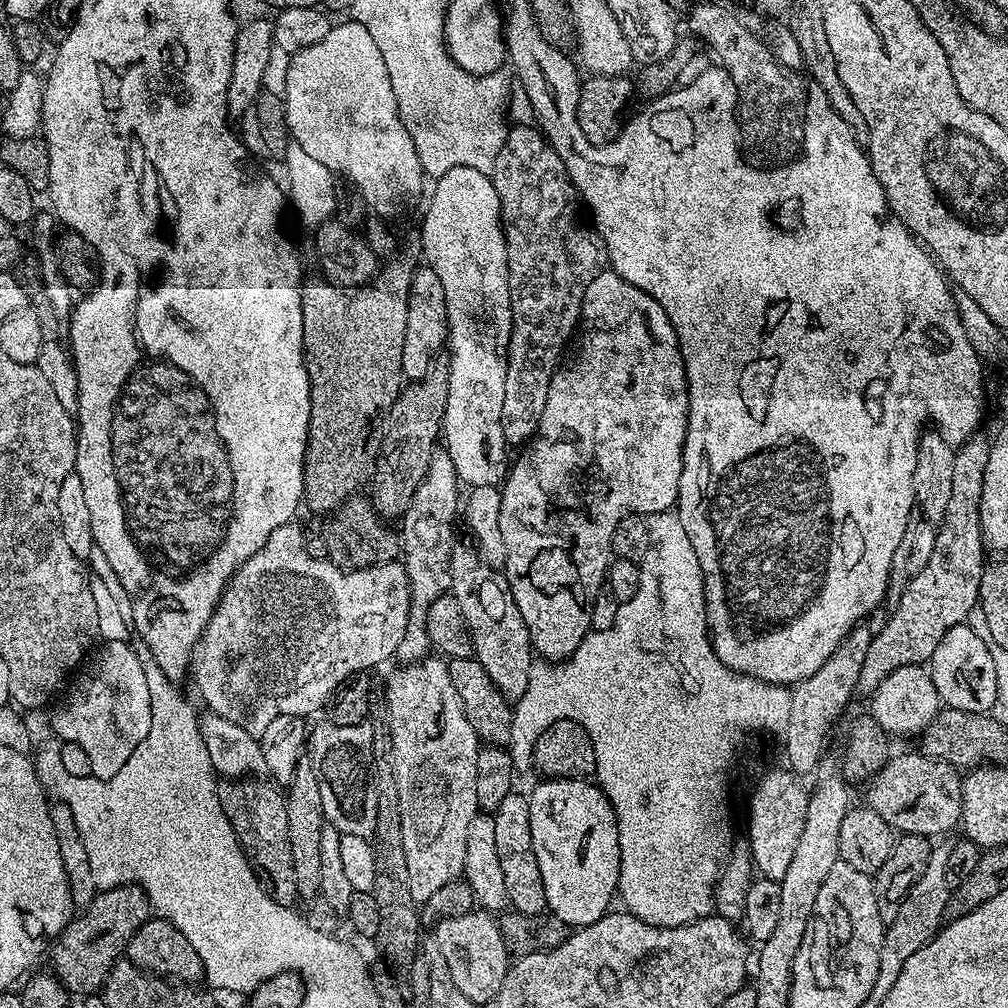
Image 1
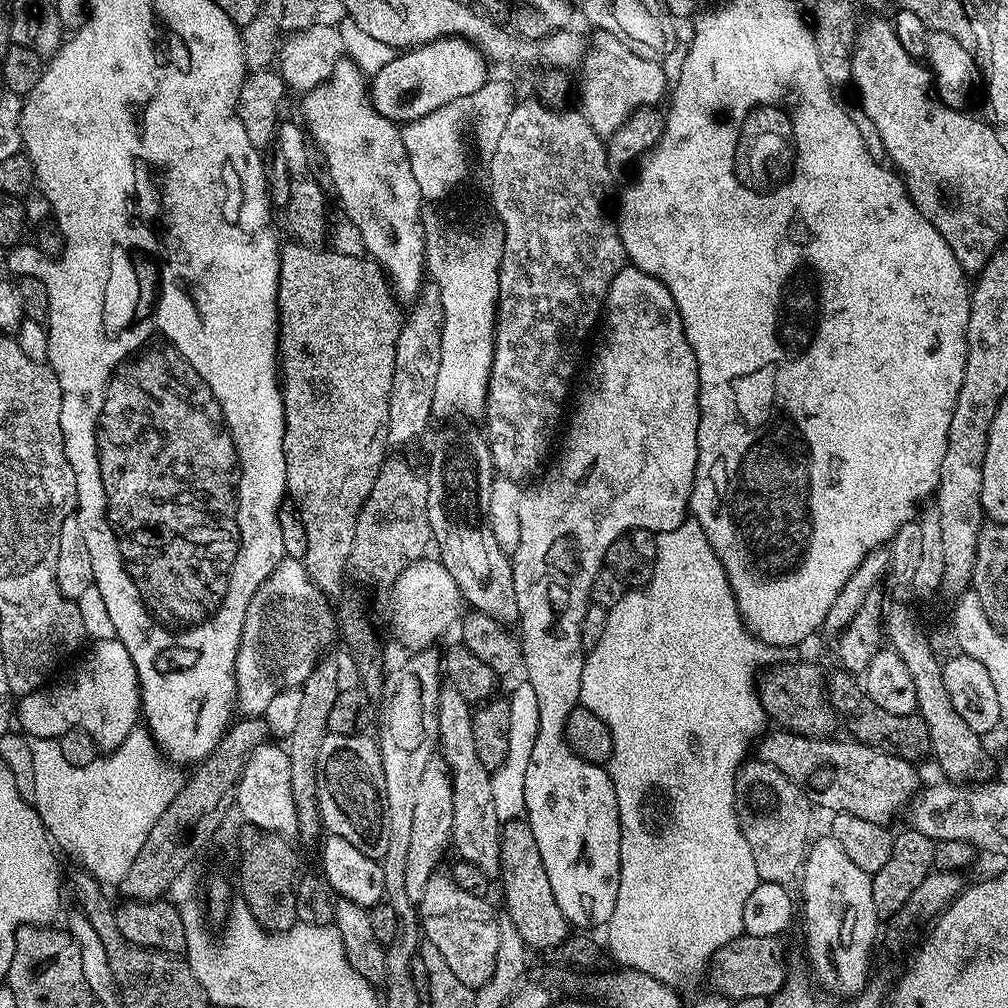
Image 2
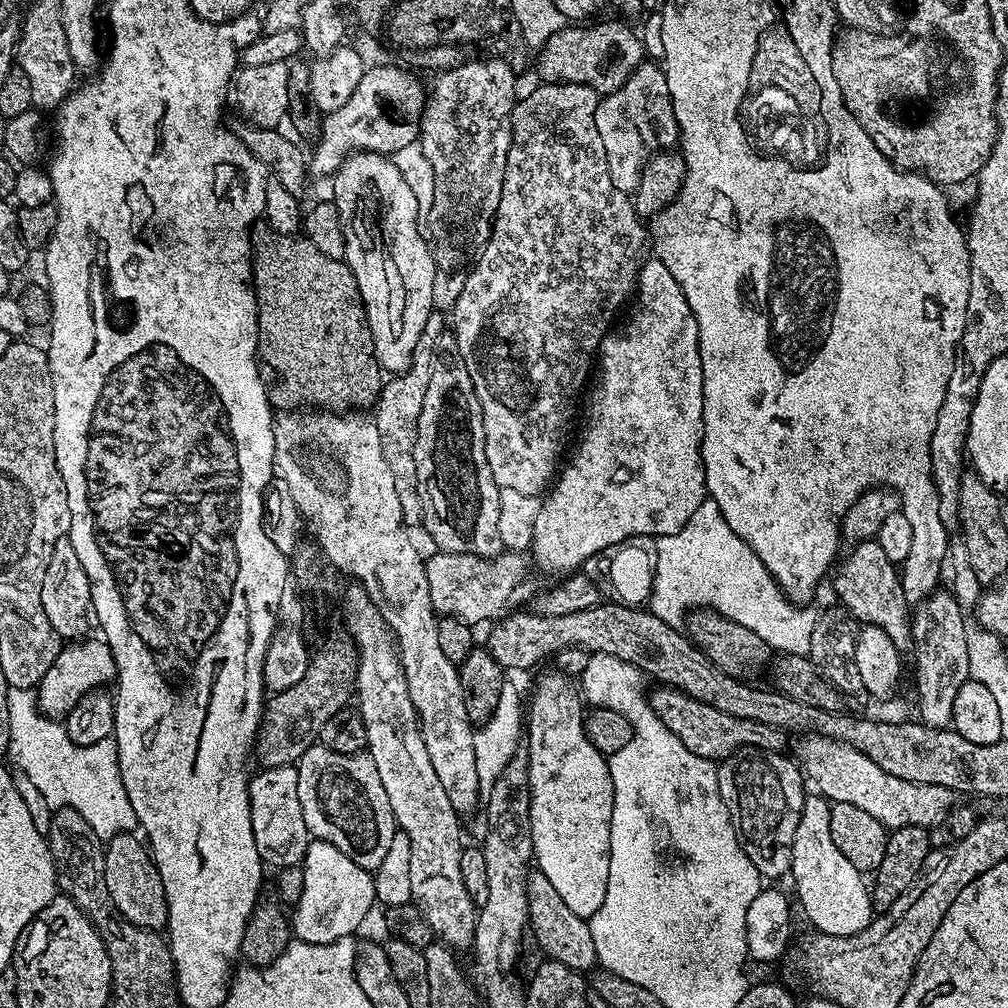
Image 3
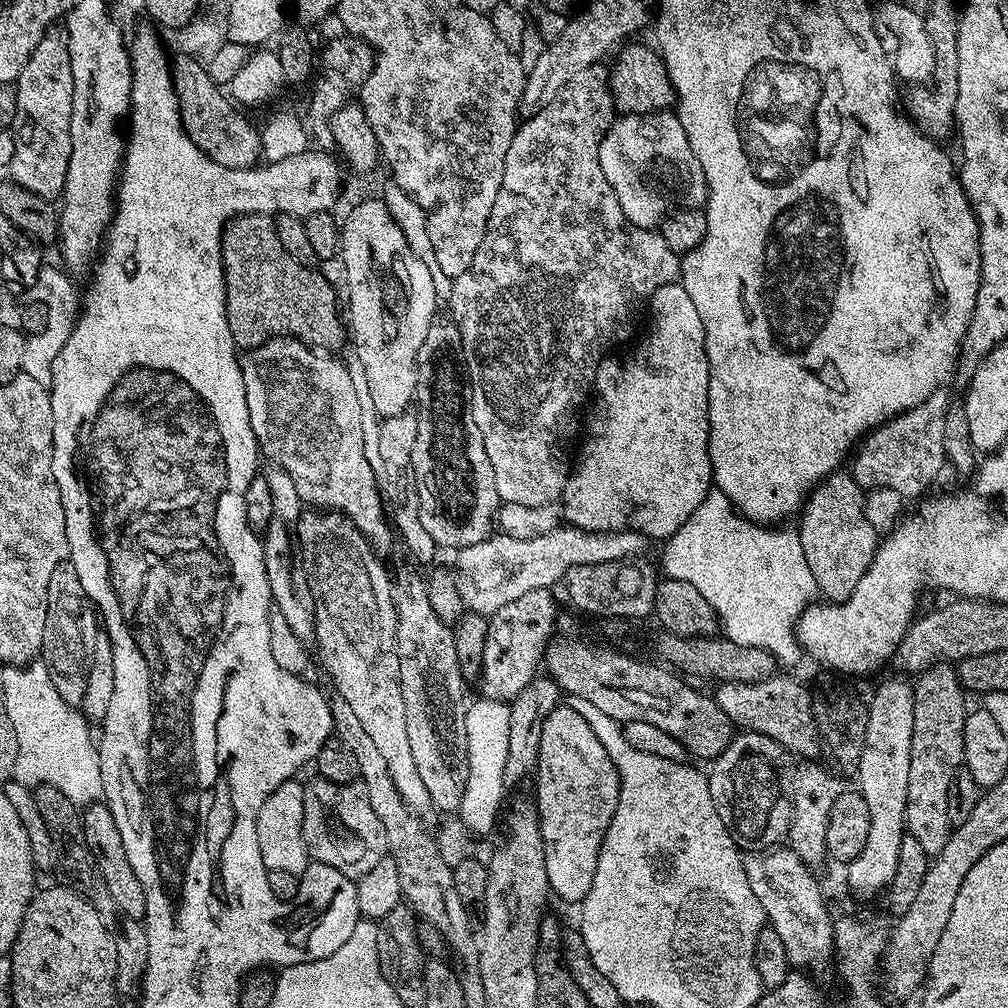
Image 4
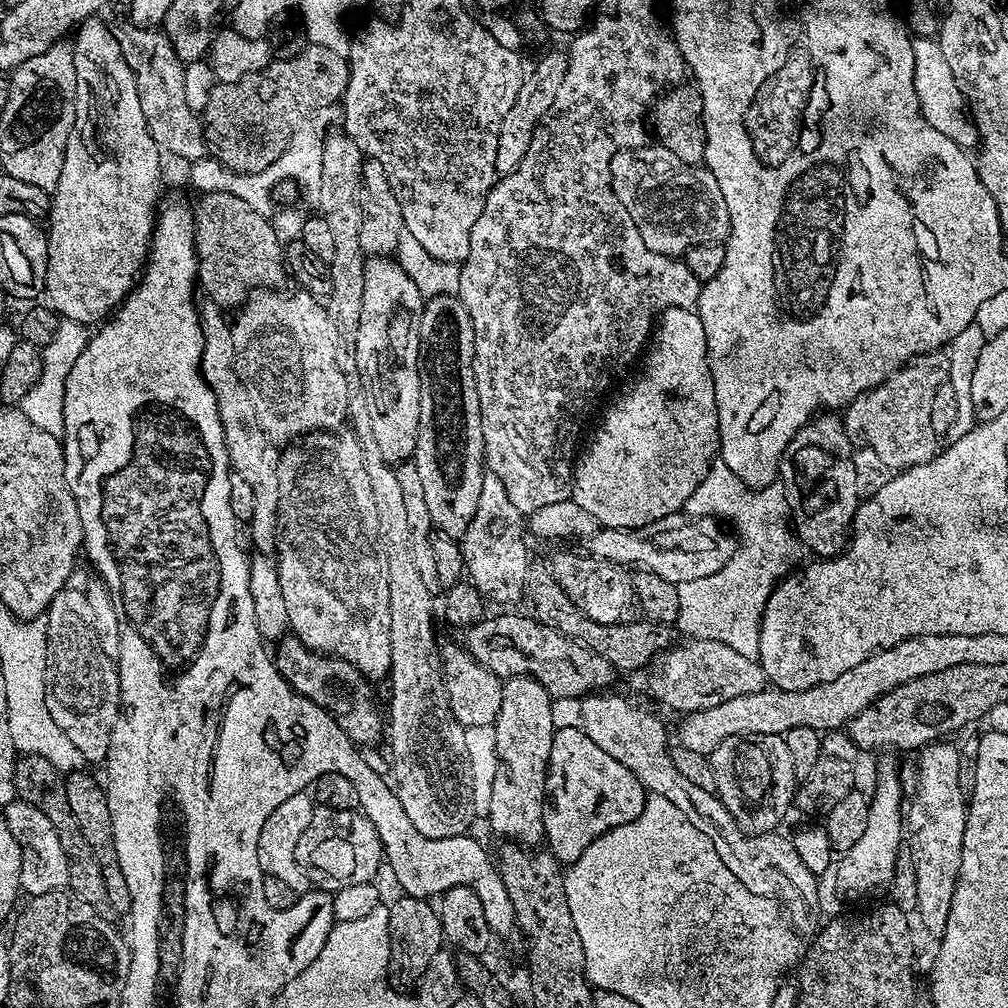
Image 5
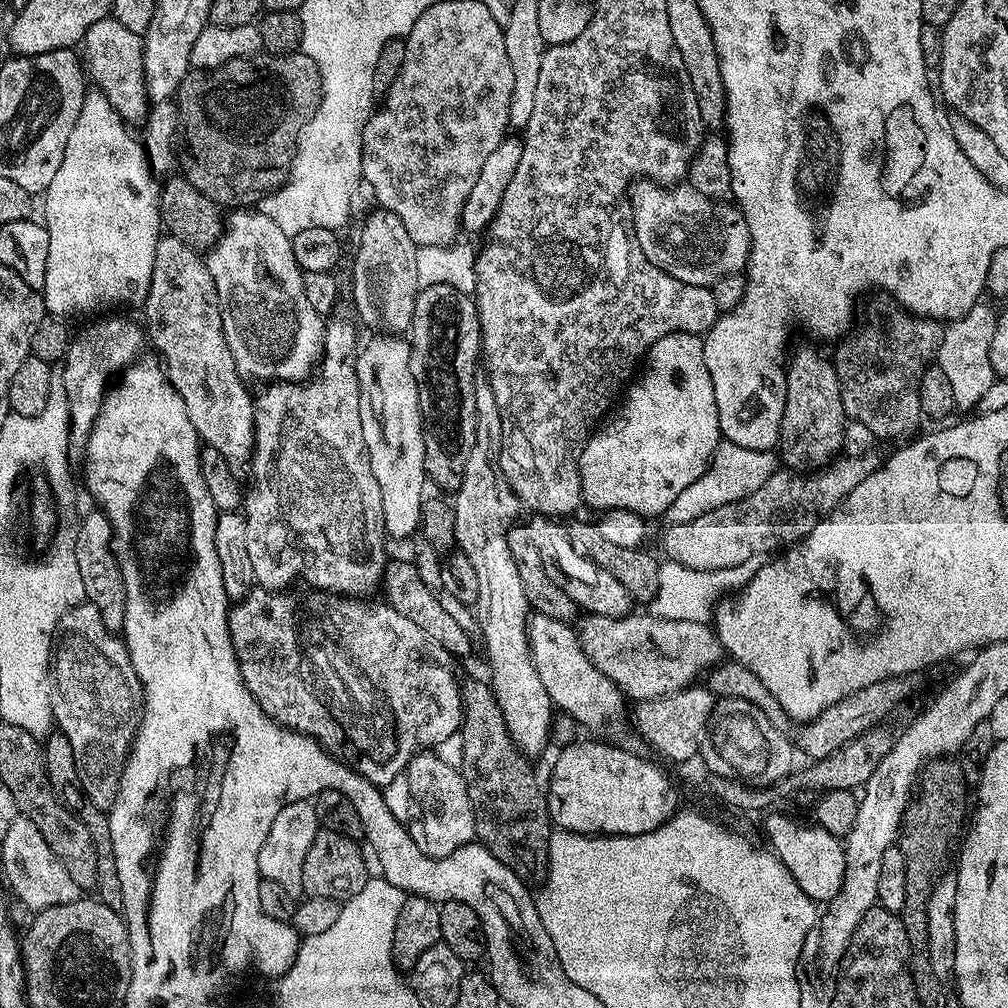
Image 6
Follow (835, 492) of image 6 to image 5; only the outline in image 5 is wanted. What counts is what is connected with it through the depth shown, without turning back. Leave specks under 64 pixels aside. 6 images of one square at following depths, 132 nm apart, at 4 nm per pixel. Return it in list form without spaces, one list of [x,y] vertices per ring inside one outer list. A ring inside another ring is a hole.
[[[678,511],[641,528],[601,527],[593,536],[587,537],[586,552],[593,560],[605,565],[653,572],[658,574],[658,578],[666,578],[666,582],[677,585],[694,582],[694,578],[710,578],[710,574],[718,574],[718,570],[730,562],[736,553],[738,540],[724,528],[727,527],[715,516],[691,517]]]

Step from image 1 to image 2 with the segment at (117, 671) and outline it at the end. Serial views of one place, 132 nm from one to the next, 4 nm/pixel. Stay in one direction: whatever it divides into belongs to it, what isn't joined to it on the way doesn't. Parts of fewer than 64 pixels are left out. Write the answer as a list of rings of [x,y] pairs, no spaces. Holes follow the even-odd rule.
[[[109,638],[98,641],[86,652],[57,684],[41,686],[15,701],[14,720],[23,735],[38,740],[55,740],[65,736],[71,728],[80,728],[94,738],[101,753],[107,754],[122,746],[138,727],[142,716],[140,683],[130,650],[126,650],[120,640]]]

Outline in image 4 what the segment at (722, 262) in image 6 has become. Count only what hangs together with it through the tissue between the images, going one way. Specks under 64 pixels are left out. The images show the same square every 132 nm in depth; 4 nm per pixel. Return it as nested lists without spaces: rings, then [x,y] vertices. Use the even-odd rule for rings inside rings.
[[[675,111],[630,112],[613,119],[602,138],[598,162],[606,182],[618,194],[622,214],[634,226],[655,229],[669,215],[672,207],[700,210],[708,202],[708,183],[702,166],[690,150],[690,138],[682,130]]]

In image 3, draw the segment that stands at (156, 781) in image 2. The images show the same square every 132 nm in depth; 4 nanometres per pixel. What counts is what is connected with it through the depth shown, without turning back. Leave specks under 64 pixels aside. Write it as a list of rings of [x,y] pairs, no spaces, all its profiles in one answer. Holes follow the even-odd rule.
[[[9,688],[10,706],[10,746],[7,759],[16,763],[15,767],[24,772],[34,782],[34,787],[42,793],[42,798],[53,809],[73,808],[90,822],[98,838],[119,836],[121,832],[132,832],[137,827],[136,815],[126,798],[120,771],[116,765],[116,741],[109,738],[94,742],[94,746],[78,746],[68,737],[68,731],[59,719],[41,714],[36,707],[36,694],[31,688]]]

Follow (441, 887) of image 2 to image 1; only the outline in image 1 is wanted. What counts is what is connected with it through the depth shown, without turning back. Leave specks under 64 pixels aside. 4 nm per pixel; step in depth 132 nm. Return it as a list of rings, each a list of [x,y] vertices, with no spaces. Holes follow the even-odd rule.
[[[483,910],[462,914],[462,918],[446,918],[435,925],[434,937],[446,960],[447,969],[462,994],[475,1004],[483,1006],[502,990],[502,982],[508,973],[510,953],[502,942],[500,925],[495,915]]]

